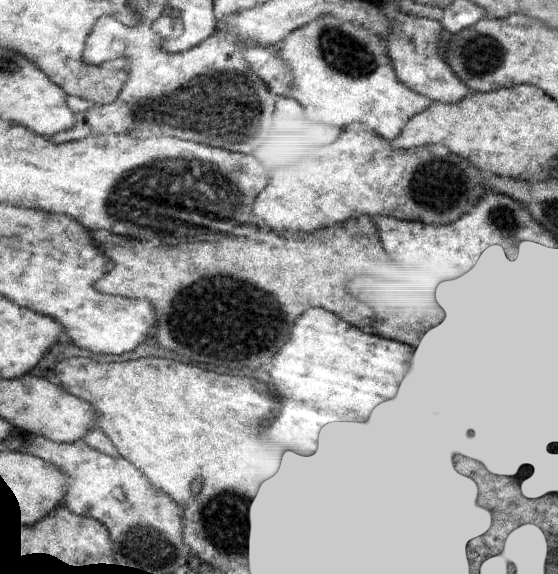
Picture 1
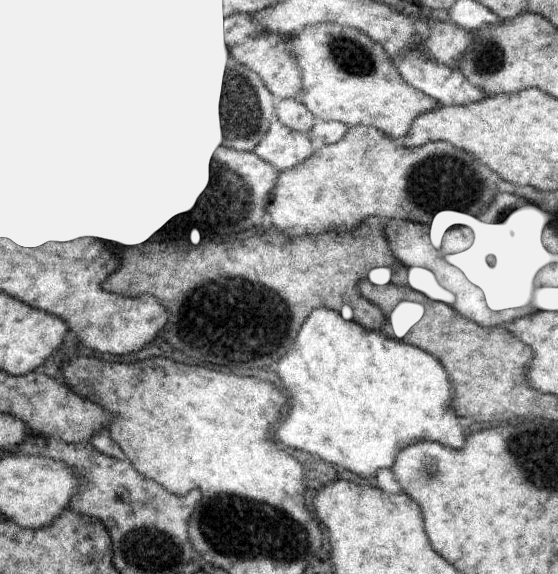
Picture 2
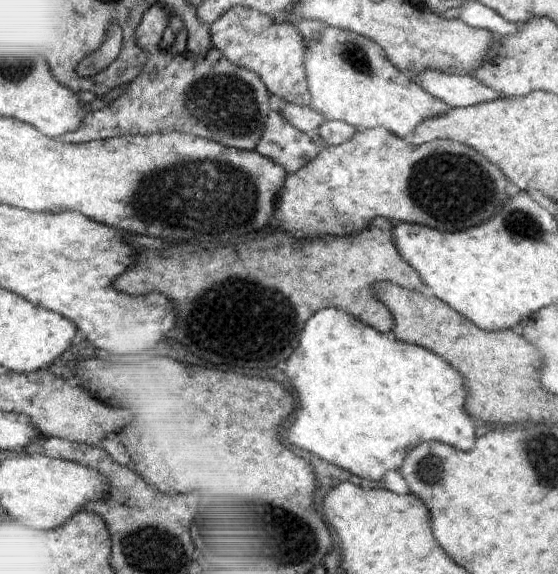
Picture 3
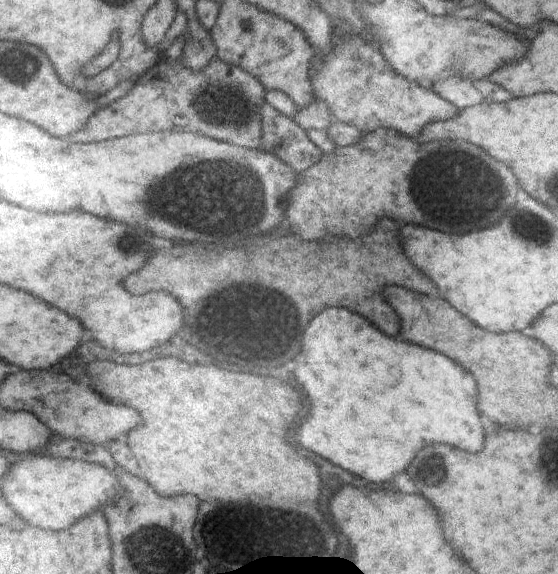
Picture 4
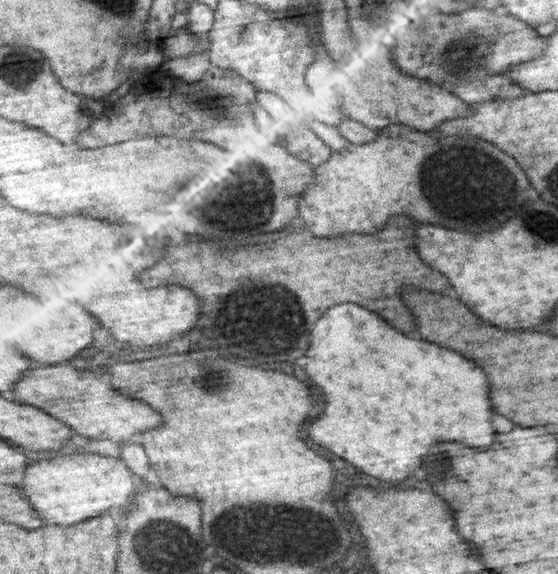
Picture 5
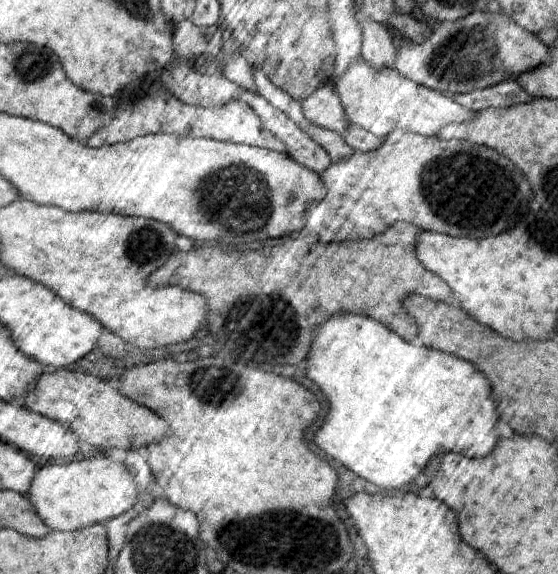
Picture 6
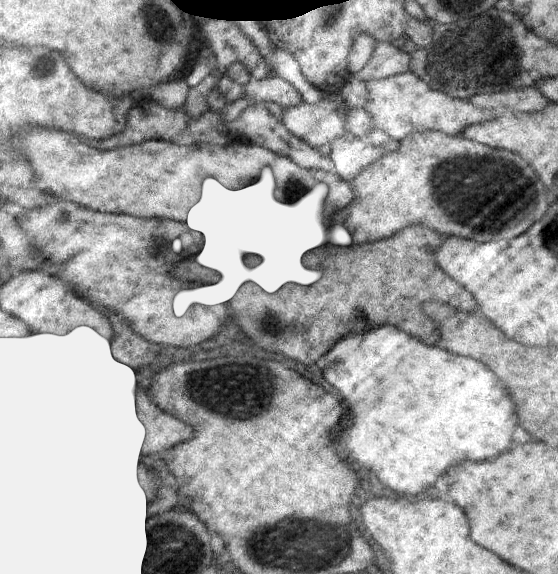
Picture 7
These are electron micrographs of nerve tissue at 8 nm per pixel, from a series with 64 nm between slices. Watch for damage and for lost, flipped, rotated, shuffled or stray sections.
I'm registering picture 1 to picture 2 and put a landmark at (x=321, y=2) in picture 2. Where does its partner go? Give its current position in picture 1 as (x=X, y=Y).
(x=321, y=2)

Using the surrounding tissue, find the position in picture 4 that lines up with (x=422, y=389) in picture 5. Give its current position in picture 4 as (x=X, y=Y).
(x=417, y=393)

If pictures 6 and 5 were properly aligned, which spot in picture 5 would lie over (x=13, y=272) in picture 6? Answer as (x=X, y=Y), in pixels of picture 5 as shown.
(x=8, y=277)

